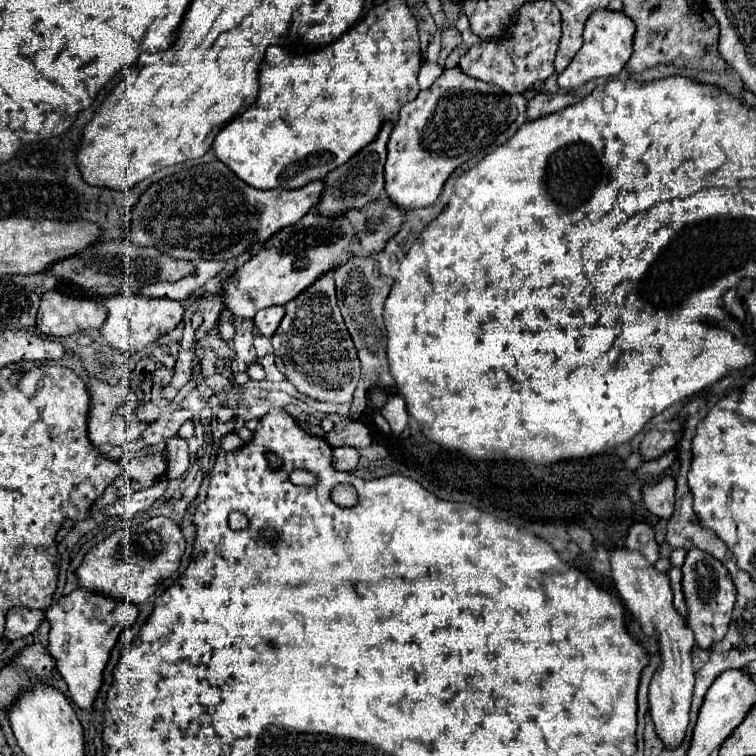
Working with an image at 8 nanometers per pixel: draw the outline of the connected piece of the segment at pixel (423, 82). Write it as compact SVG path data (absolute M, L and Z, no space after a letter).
M424 61L423 67L421 67L421 71L419 71L419 85L421 85L421 87L429 87L442 72L443 68L438 63Z

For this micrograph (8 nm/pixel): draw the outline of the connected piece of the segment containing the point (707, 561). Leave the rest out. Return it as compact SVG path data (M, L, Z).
M693 547L687 551L687 559L683 563L683 593L685 593L687 607L691 611L689 627L695 633L695 641L699 643L701 649L709 649L715 641L719 641L727 633L727 625L731 619L735 593L737 593L733 579L719 559Z

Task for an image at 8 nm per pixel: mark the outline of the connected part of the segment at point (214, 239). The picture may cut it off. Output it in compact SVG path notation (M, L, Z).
M225 163L195 165L153 183L131 213L131 241L157 247L169 257L187 261L229 261L249 251L253 243L265 243L283 227L291 227L307 215L323 195L323 181L313 181L297 191L261 191L243 183Z

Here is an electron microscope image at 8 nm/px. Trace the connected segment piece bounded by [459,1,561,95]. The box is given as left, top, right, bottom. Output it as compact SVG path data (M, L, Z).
M549 1L529 3L517 13L517 23L509 27L507 41L503 43L483 41L481 45L471 47L467 55L461 57L459 69L473 79L501 87L507 95L523 93L533 83L545 81L555 73L553 59L559 47L559 39L561 39L561 15L557 7Z

